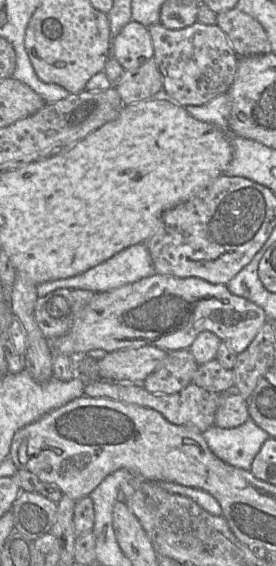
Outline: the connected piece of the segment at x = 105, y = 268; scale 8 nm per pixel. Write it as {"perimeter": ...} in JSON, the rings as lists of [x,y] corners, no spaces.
{"perimeter":[[[138,243],[122,250],[108,260],[100,263],[99,265],[87,270],[82,274],[65,279],[47,281],[37,285],[37,295],[38,298],[44,297],[48,293],[53,292],[59,288],[83,289],[95,293],[106,292],[120,288],[127,284],[134,283],[154,274],[155,270],[147,245],[145,243]]]}

